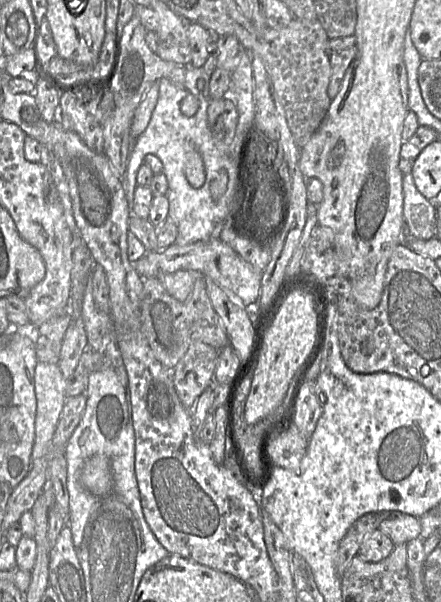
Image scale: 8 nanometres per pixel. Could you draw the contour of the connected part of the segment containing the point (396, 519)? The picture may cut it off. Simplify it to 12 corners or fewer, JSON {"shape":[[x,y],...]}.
{"shape":[[380,513],[379,529],[396,544],[420,537],[419,518]]}

